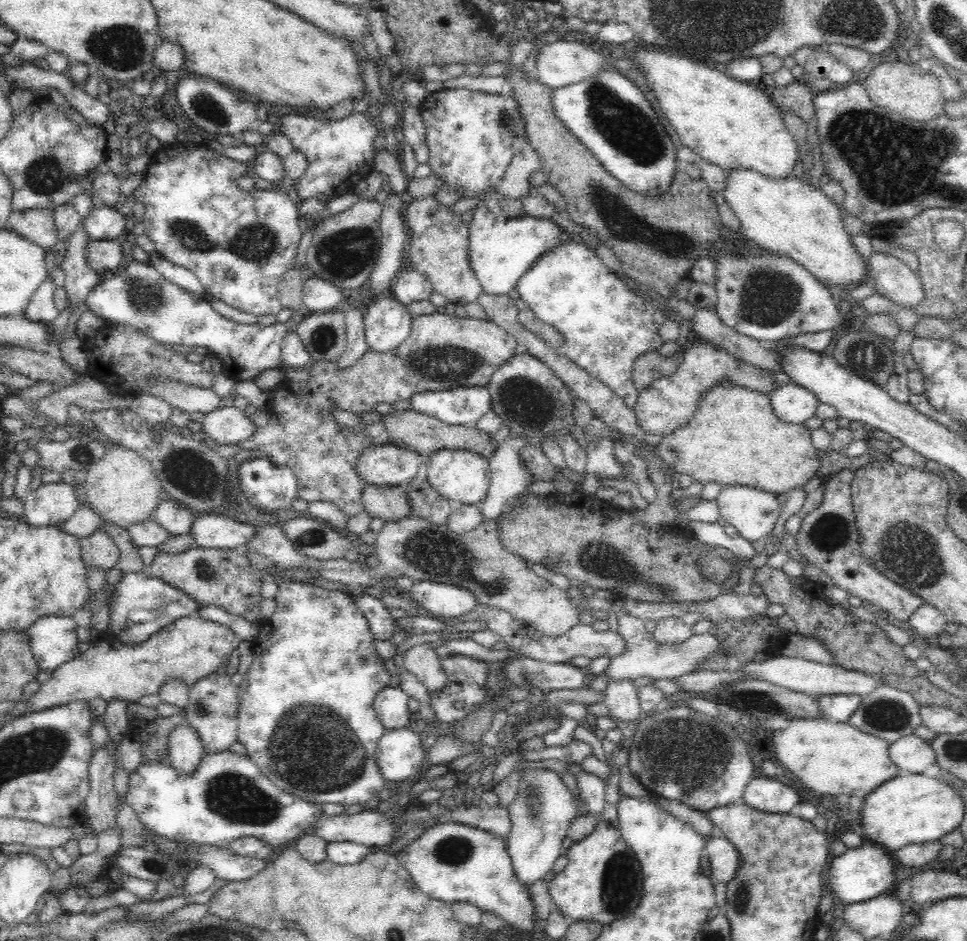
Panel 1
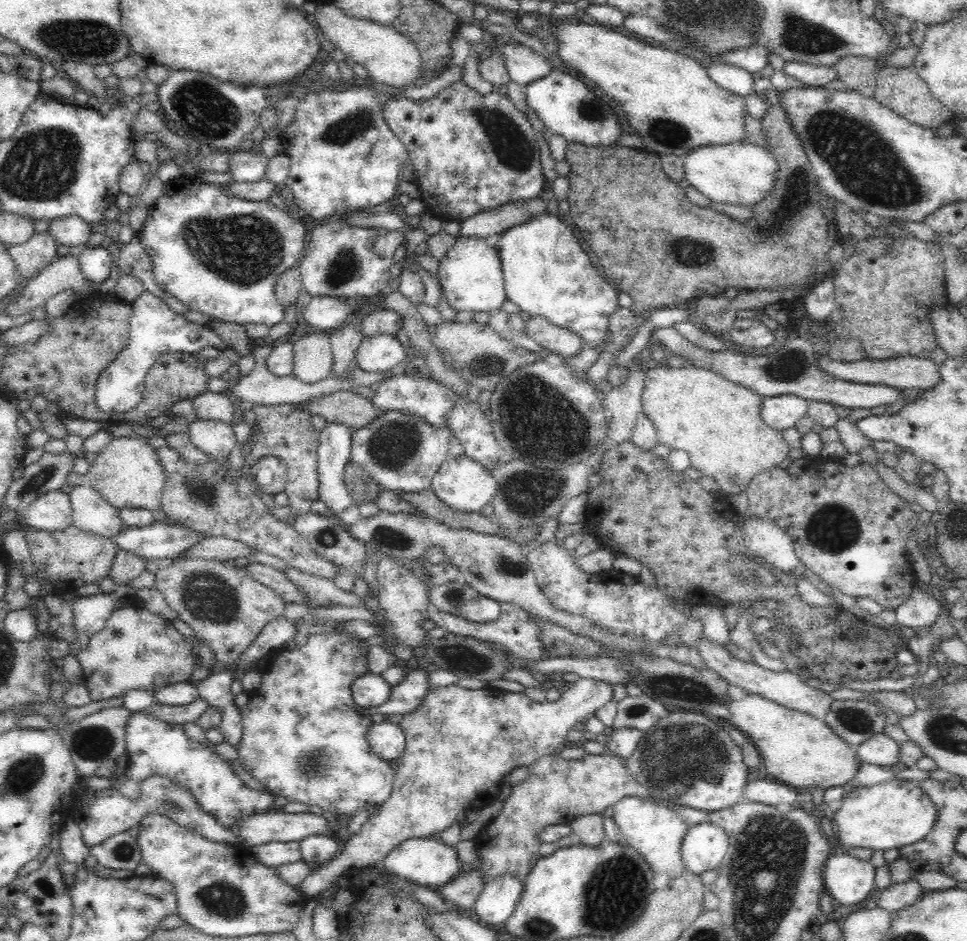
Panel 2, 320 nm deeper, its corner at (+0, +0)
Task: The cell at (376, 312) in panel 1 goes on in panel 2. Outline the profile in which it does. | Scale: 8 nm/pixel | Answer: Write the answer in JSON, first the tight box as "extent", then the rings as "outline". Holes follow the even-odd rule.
{"extent":[354,334,404,374],"outline":[[[375,334],[362,339],[354,365],[366,372],[386,374],[404,358],[404,346],[396,340],[396,334]]]}

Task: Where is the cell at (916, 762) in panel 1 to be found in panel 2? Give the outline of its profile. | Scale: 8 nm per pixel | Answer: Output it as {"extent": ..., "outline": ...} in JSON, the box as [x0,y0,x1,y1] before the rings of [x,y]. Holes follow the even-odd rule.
{"extent":[856,733,898,766],"outline":[[[879,733],[857,745],[856,756],[860,762],[892,766],[898,762],[898,746],[886,733]]]}

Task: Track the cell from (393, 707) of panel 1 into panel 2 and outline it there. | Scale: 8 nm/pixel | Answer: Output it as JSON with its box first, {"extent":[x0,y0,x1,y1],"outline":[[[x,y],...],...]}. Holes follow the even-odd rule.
{"extent":[350,672,390,708],"outline":[[[369,672],[356,676],[354,682],[350,684],[350,694],[356,706],[364,708],[380,706],[388,700],[390,685],[380,675]]]}

